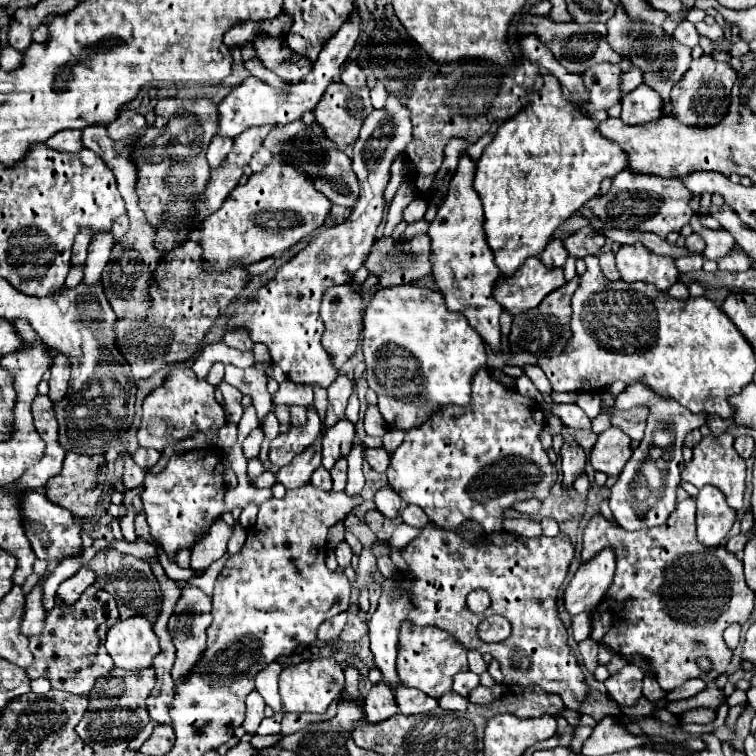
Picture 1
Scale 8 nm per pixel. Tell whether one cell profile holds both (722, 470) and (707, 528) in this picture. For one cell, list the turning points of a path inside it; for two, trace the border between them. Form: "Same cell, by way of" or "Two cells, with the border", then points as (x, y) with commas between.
Two cells, with the border (700, 490), (704, 485), (707, 484), (717, 487), (725, 495), (727, 504), (730, 507), (732, 507), (733, 510), (736, 510), (739, 514)

